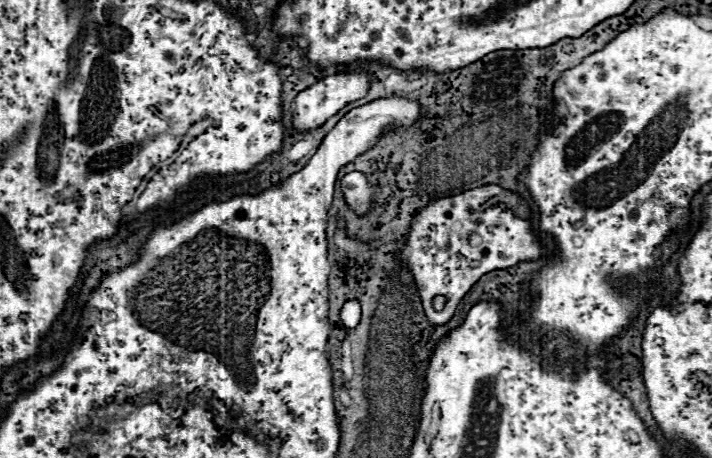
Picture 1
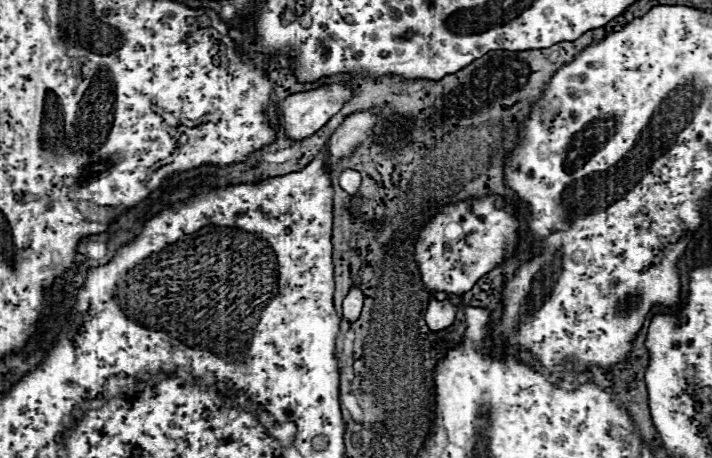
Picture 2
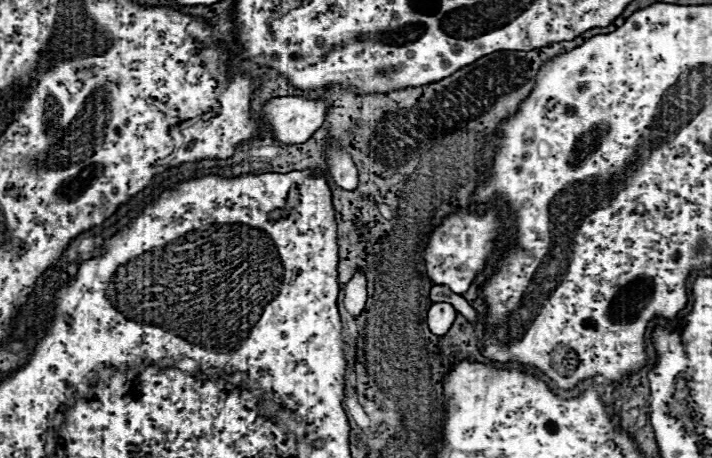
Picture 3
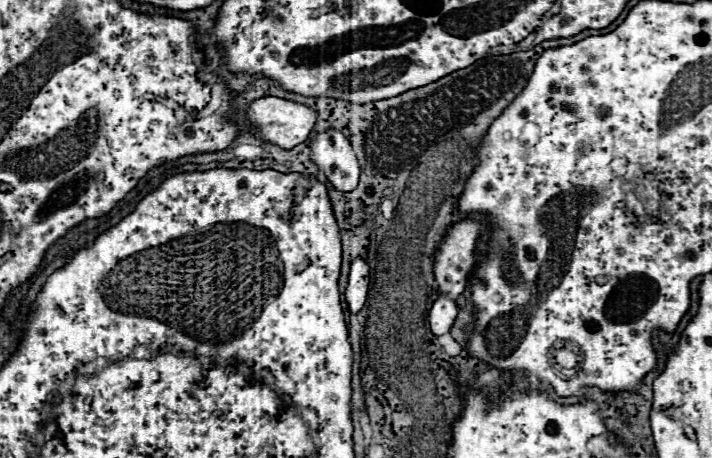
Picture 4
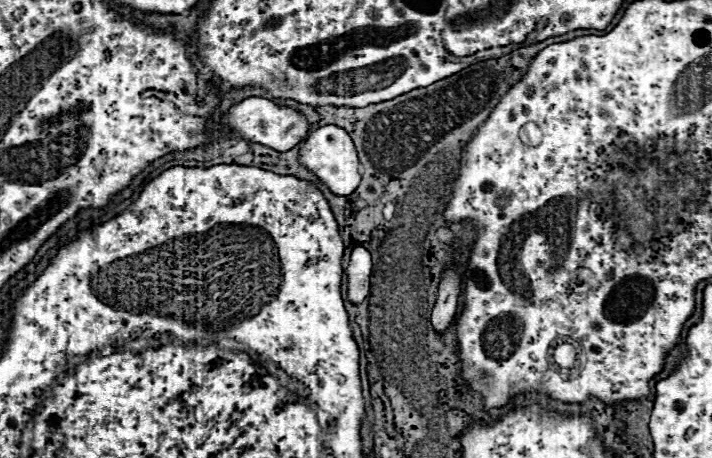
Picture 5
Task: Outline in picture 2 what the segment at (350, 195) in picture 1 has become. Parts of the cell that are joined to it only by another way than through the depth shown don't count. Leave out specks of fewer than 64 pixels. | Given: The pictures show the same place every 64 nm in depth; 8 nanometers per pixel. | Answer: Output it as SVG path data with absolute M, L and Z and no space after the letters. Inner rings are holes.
M344 170L344 172L340 174L338 182L340 182L342 190L346 190L346 192L352 194L352 196L356 196L358 190L360 190L360 184L362 184L362 176L360 176L360 172L356 172L356 170Z

